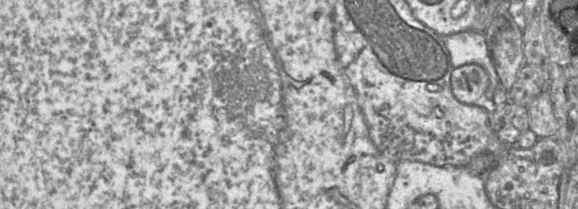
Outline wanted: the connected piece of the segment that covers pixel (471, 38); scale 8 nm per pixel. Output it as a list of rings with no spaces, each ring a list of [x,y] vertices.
[[[474,30],[463,31],[448,36],[442,36],[450,53],[452,66],[458,68],[464,64],[478,64],[489,76],[489,87],[484,97],[493,100],[495,89],[500,84],[486,36]]]

